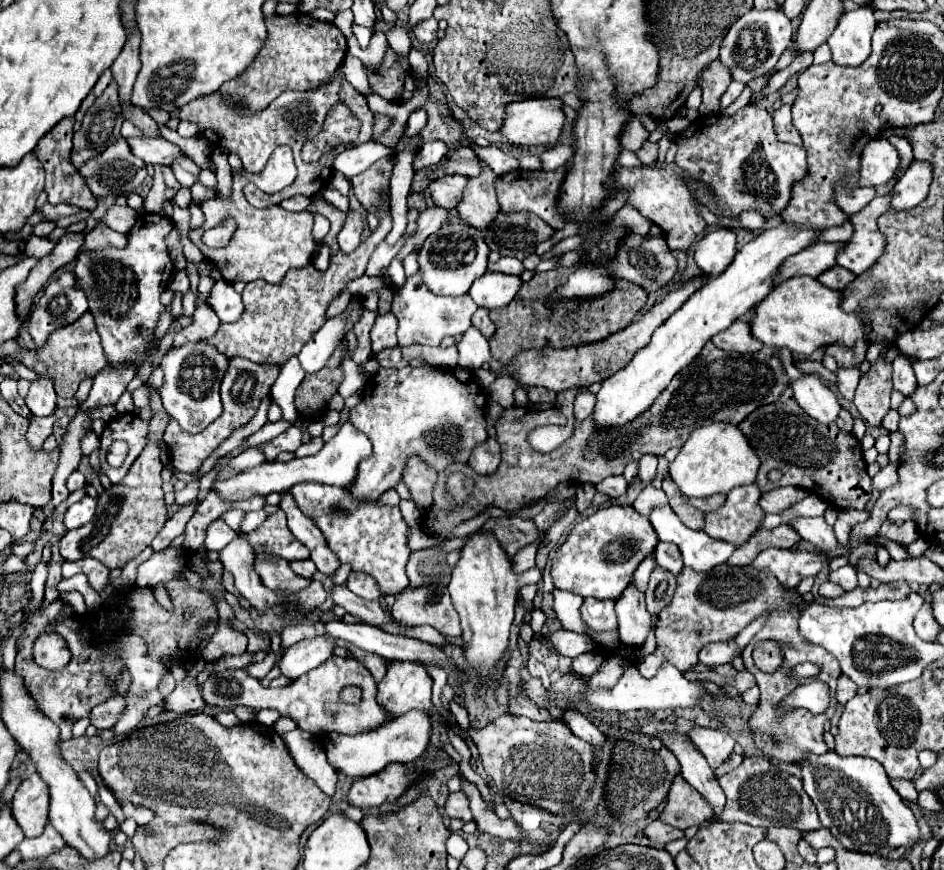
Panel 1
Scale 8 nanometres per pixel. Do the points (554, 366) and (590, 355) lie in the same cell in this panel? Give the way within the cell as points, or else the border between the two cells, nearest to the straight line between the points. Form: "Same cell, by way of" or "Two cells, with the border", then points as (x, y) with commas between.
Same cell, by way of (572, 366)

